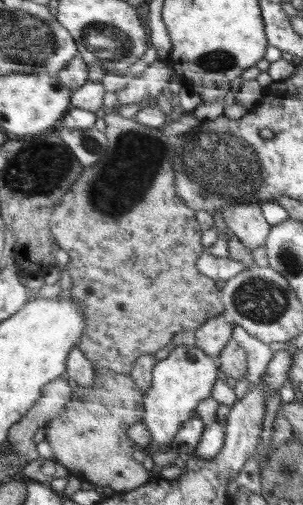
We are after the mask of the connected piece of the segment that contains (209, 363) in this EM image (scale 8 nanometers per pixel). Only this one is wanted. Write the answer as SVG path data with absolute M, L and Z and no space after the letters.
M196 345L176 346L169 356L156 362L150 390L143 394L145 408L144 424L150 438L158 444L168 445L175 440L176 433L192 418L192 410L200 400L210 398L210 392L218 380L218 364L214 357Z

